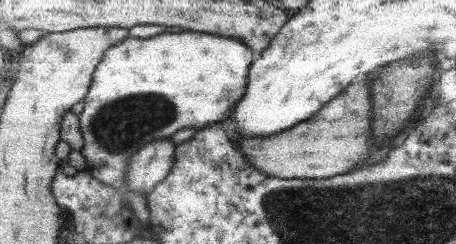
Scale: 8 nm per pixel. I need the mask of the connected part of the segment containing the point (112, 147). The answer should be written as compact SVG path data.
M199 32L159 34L147 39L130 37L119 46L113 46L95 71L94 84L79 114L86 139L81 154L89 164L87 171L118 189L128 200L140 224L149 224L152 218L148 199L141 193L130 191L126 185L132 156L154 140L171 137L183 126L203 130L203 126L225 120L227 116L230 118L231 110L246 94L249 71L256 58L253 49L239 40Z

